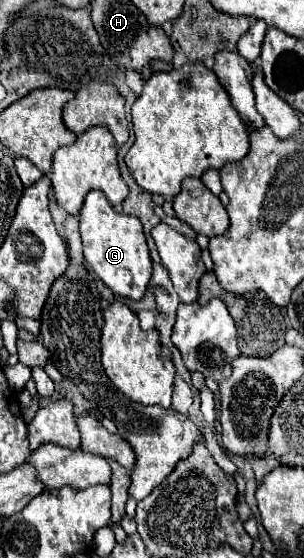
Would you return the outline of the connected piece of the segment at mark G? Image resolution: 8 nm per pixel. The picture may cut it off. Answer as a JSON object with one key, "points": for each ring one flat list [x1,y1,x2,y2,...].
{"points":[[93,189,87,193,79,213,79,233,83,239,83,255,95,275,115,293,131,299,141,299,151,279,151,257,143,235,141,221,125,213,117,213,105,193]]}

